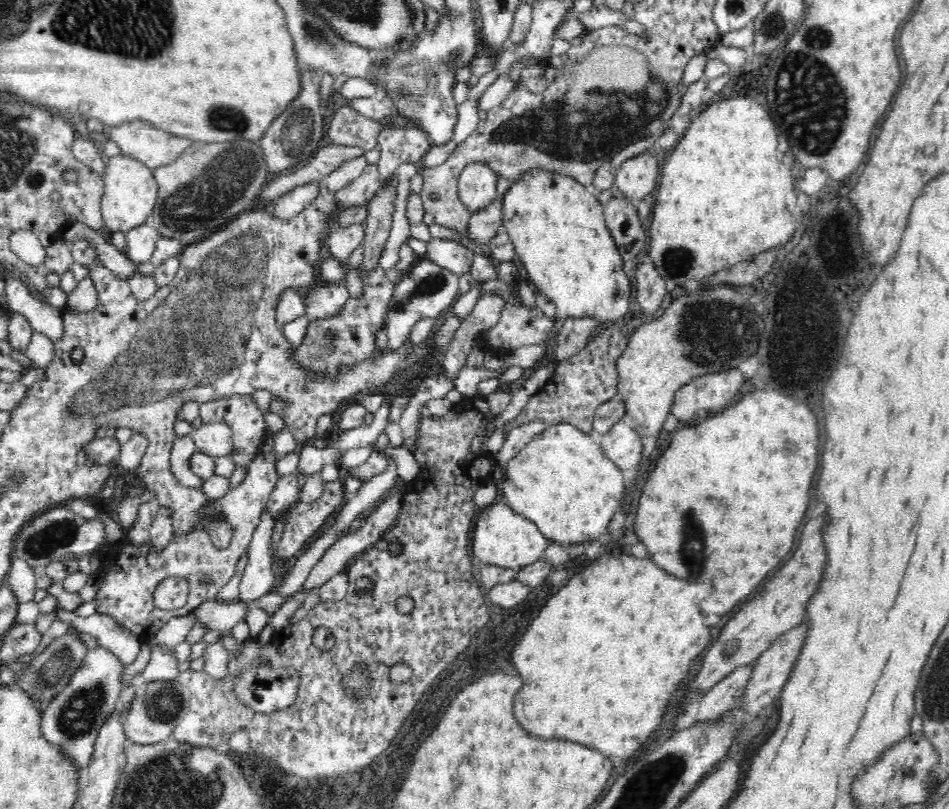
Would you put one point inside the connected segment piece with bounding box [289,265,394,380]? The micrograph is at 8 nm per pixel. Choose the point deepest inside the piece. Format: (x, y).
(331, 345)

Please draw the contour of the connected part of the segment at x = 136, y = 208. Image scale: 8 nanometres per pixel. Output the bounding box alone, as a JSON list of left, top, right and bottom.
[101,154,158,234]

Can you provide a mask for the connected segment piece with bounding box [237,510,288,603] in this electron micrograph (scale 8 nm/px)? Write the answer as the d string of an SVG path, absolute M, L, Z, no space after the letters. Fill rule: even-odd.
M264 510L250 541L247 552L249 560L237 590L238 598L246 603L276 591L286 583L288 574L269 560L267 548L270 546L273 528L273 519Z

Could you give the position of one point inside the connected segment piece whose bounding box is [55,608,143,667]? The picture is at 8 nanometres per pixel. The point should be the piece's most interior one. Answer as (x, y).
(124, 644)

